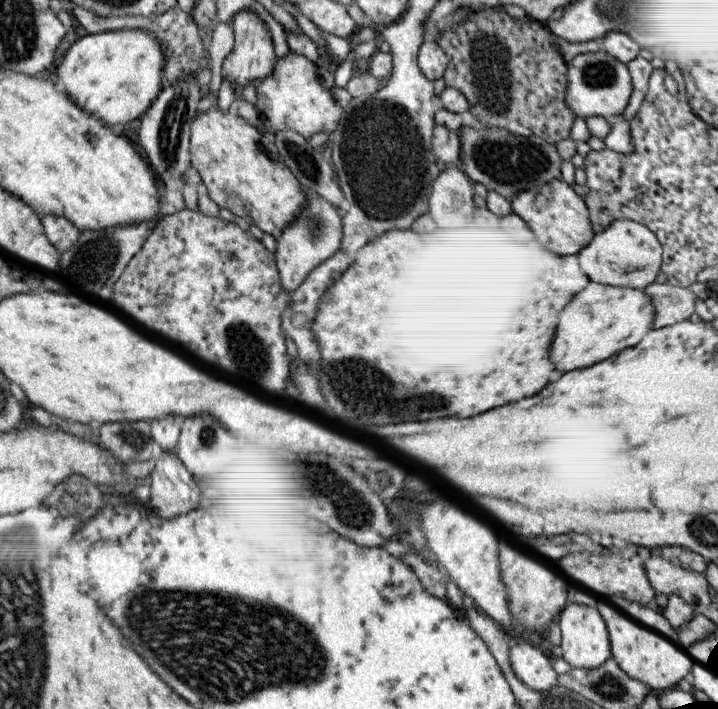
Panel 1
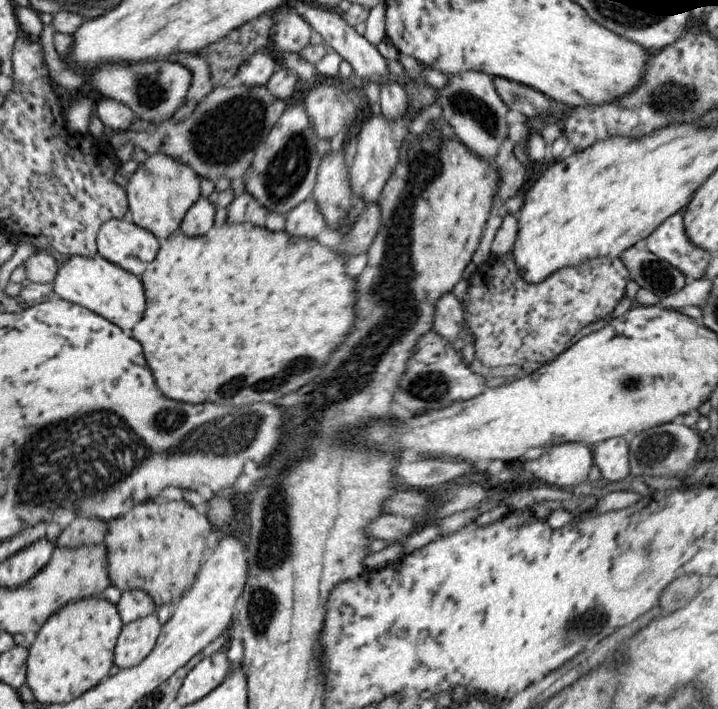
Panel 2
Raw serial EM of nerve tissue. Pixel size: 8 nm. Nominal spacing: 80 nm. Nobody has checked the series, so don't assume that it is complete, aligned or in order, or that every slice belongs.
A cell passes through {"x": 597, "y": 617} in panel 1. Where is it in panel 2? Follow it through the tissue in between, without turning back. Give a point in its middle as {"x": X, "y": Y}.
{"x": 137, "y": 640}

